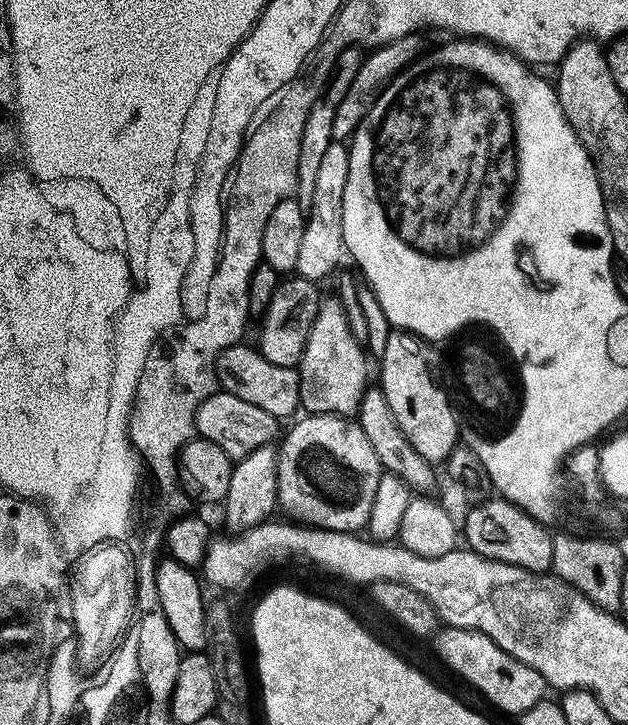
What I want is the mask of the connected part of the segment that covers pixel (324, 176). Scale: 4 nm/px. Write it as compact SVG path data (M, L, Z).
M333 142L318 165L318 179L314 181L314 198L306 216L302 246L298 249L295 271L306 280L323 281L322 278L340 260L345 251L342 238L342 196L346 190L346 178L350 174L349 145Z

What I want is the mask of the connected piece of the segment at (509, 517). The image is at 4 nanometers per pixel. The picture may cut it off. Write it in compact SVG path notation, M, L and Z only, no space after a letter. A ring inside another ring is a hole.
M489 498L473 503L472 509L462 520L462 540L471 551L487 560L497 560L503 564L519 564L532 572L544 572L552 562L553 533L547 532L545 525L535 520L528 512L523 512L517 504L503 498Z

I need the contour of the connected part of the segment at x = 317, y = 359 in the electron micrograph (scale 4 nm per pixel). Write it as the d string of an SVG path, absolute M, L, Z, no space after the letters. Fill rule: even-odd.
M336 296L325 297L297 367L301 409L309 415L353 415L359 409L368 388L368 364L365 357L365 349L349 326L341 301Z

